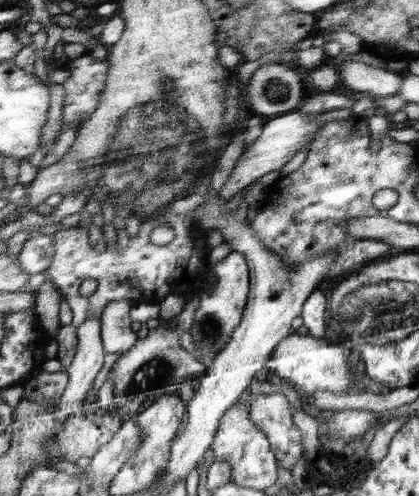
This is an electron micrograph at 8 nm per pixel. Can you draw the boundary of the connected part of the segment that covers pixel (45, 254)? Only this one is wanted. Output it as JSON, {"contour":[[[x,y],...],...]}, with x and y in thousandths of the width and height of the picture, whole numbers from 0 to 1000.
{"contour":[[[98,462],[72,476],[48,506],[45,528],[62,554],[107,550],[126,530],[126,478],[105,474]]]}

